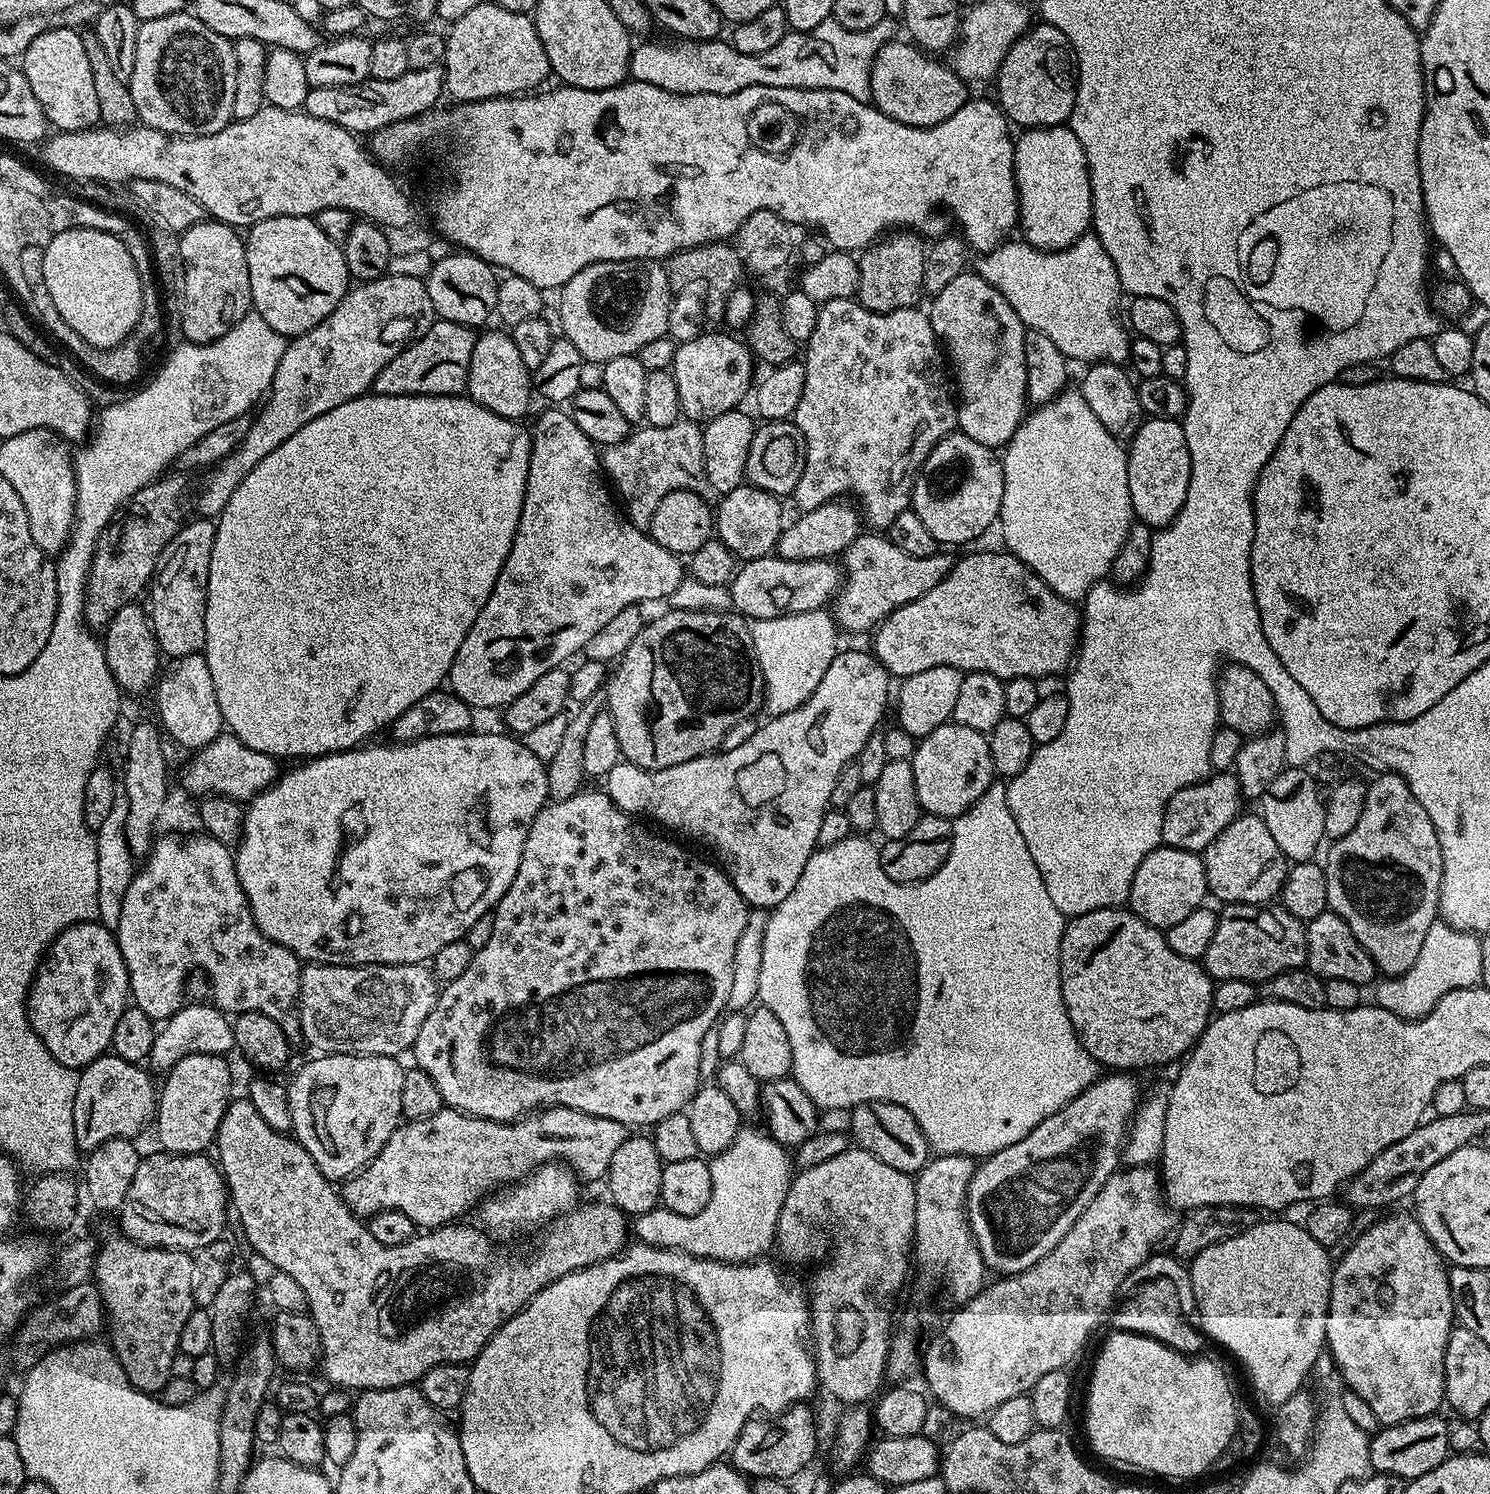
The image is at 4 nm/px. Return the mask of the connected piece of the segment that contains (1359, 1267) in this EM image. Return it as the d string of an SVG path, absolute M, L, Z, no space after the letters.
M1384 1214L1377 1224L1372 1224L1348 1249L1344 1252L1344 1257L1339 1261L1335 1261L1332 1269L1332 1293L1330 1294L1330 1302L1328 1303L1328 1317L1326 1318L1326 1345L1327 1351L1332 1353L1336 1369L1340 1371L1347 1391L1358 1394L1362 1398L1366 1398L1366 1402L1370 1406L1370 1410L1374 1410L1374 1414L1380 1420L1381 1425L1401 1424L1407 1420L1417 1420L1423 1416L1435 1416L1441 1410L1445 1403L1444 1394L1444 1359L1446 1358L1446 1346L1448 1339L1454 1327L1454 1317L1456 1314L1456 1304L1452 1301L1452 1291L1450 1290L1450 1282L1448 1281L1449 1265L1446 1263L1440 1251L1434 1246L1434 1242L1430 1242L1430 1238L1426 1234L1426 1230L1422 1230L1422 1226L1415 1218L1415 1215L1408 1216L1388 1216L1392 1214Z

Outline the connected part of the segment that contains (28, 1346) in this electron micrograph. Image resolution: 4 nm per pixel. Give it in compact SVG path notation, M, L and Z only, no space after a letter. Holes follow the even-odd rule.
M95 1283L65 1288L49 1304L33 1307L25 1315L14 1337L14 1364L27 1370L35 1366L40 1357L64 1344L78 1344L99 1337L106 1324L106 1313L100 1292ZM36 1308L36 1309L35 1309ZM16 1344L16 1348L15 1348Z

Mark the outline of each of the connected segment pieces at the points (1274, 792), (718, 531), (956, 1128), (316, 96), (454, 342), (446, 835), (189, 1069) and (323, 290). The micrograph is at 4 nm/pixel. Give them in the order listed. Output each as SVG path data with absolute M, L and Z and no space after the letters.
M1285 767L1258 800L1258 815L1266 822L1266 830L1270 830L1274 842L1278 842L1278 850L1282 850L1284 857L1292 862L1311 861L1320 840L1325 839L1325 801L1320 797L1318 780L1310 773L1311 771L1302 768Z
M745 482L739 484L734 490L723 493L719 500L720 505L717 503L714 508L714 532L718 539L733 553L737 561L753 560L754 558L762 558L775 553L778 538L786 527L784 508L780 505L783 504L781 497Z
M994 782L978 802L955 817L950 854L943 866L927 880L916 884L899 884L891 880L886 870L882 870L877 845L872 845L860 834L834 842L834 846L829 848L817 847L802 870L802 878L798 878L798 886L794 886L784 901L771 909L766 934L762 938L758 1000L763 1007L774 1010L778 1022L782 1022L786 1038L790 1038L791 1079L806 1090L817 1108L850 1110L875 1100L894 1102L914 1114L914 1122L918 1122L933 1153L987 1158L998 1150L1006 1150L1006 1146L1014 1146L1014 1142L1022 1142L1030 1130L1082 1095L1102 1075L1102 1065L1081 1049L1080 1039L1076 1037L1062 998L1060 943L1065 923L1065 916L1058 906L1054 906L1046 891L1046 882L1042 882L1038 866L1034 866L1034 858L1030 858L1030 850L1026 850L1026 840L1022 838L1022 830L1018 830L1018 822L1014 822L1014 814L1010 814L1005 785Z
M435 64L426 66L426 70L410 68L394 81L369 78L354 86L309 88L303 111L314 118L322 118L322 122L334 122L348 132L375 134L399 120L415 120L418 116L431 113L435 109L432 107L444 95L444 69L440 64Z
M435 319L414 344L403 348L374 378L371 391L377 396L454 396L468 386L470 354L474 354L477 333L465 324Z
M469 730L458 734L424 736L420 740L387 742L388 744L373 743L371 746L350 748L346 752L332 752L328 756L318 756L301 763L304 764L301 768L296 768L293 772L286 773L285 776L283 773L276 783L271 784L267 790L253 796L244 813L244 836L235 849L234 859L238 882L246 894L258 930L262 930L262 934L266 934L266 938L286 946L286 950L290 950L295 956L299 956L301 961L313 964L423 964L431 961L432 957L438 954L438 950L442 950L442 946L450 946L450 942L465 939L470 926L474 926L474 922L478 922L478 918L489 915L495 909L496 903L506 894L506 890L510 890L510 882L514 882L514 874L518 874L518 862L522 862L522 846L526 842L528 828L550 800L548 795L548 770L545 761L539 760L525 746L523 739L512 734L505 734L503 731L500 731L501 733L476 731Z
M191 1053L163 1077L164 1085L161 1083L158 1088L154 1117L156 1136L163 1151L190 1156L213 1147L222 1114L233 1095L232 1072L226 1061L223 1055Z
M279 216L253 224L247 229L244 249L246 266L250 270L252 308L285 338L314 330L314 326L318 326L318 322L326 319L334 306L342 302L350 287L343 247L337 241L326 238L311 216Z

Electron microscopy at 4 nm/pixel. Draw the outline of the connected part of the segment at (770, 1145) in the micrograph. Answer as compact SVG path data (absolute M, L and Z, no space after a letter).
M745 1127L725 1152L711 1157L710 1202L706 1202L702 1214L675 1216L670 1209L657 1206L635 1217L635 1239L656 1248L675 1248L677 1252L725 1260L728 1264L747 1264L773 1251L782 1202L786 1202L792 1184L794 1160L771 1136L760 1132Z

